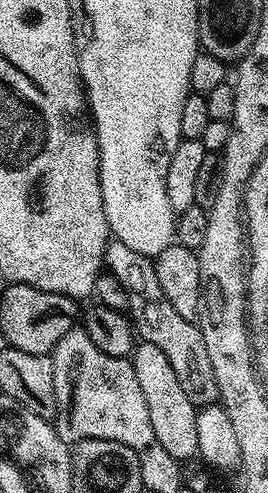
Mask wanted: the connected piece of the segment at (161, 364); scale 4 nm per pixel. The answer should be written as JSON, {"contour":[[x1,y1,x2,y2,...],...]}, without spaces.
{"contour":[[136,342,130,356,133,373,137,373,137,381,141,385,141,393,145,397,145,406,149,408,149,422,153,425,155,442,169,453,169,457,186,461,199,454,197,445,197,408,189,397,185,397,185,389,181,389,181,381,177,381,177,373,173,373,173,365,169,365,165,353,157,349,157,345]]}

